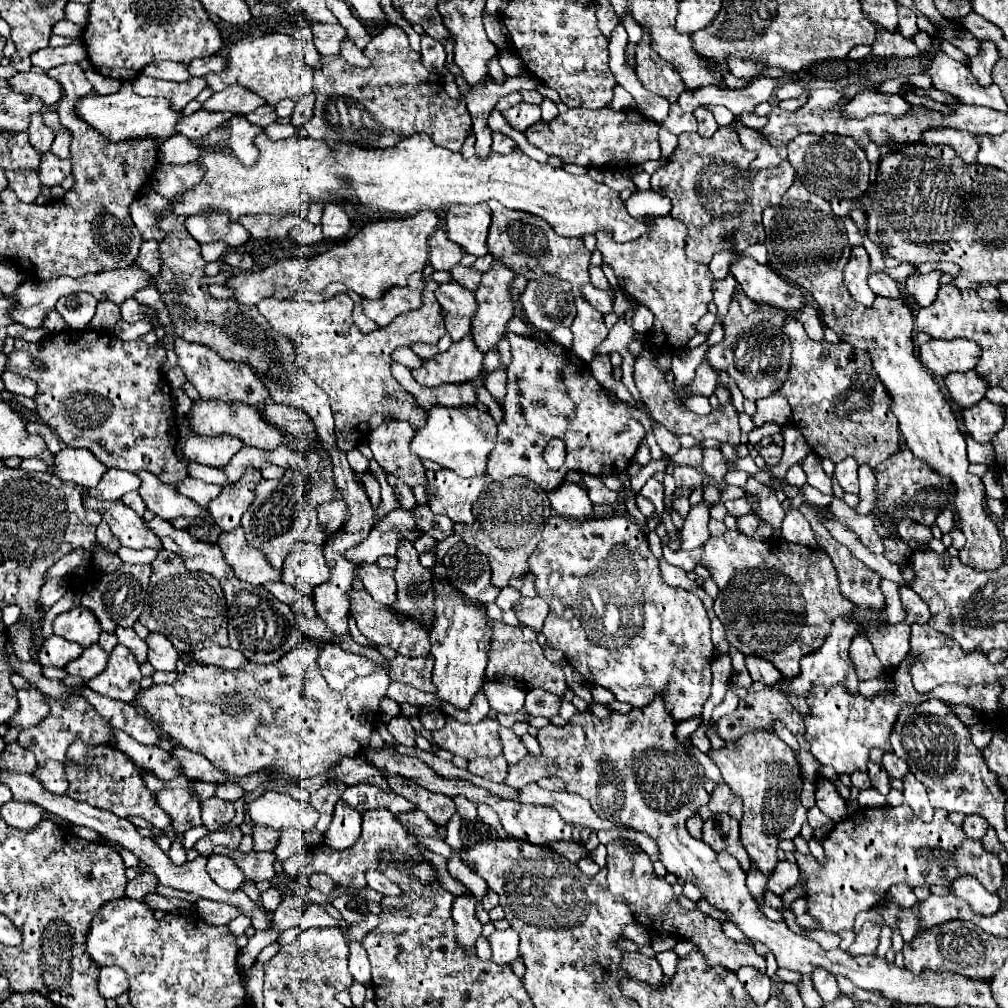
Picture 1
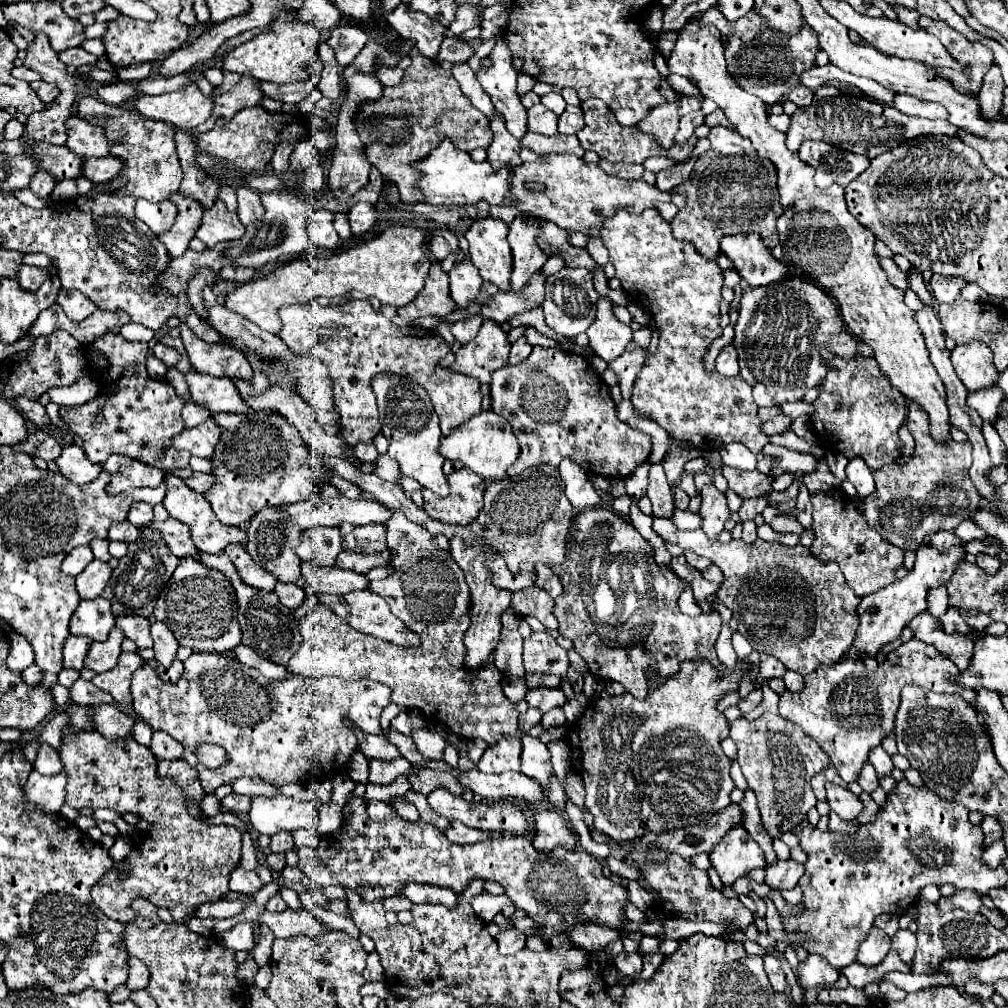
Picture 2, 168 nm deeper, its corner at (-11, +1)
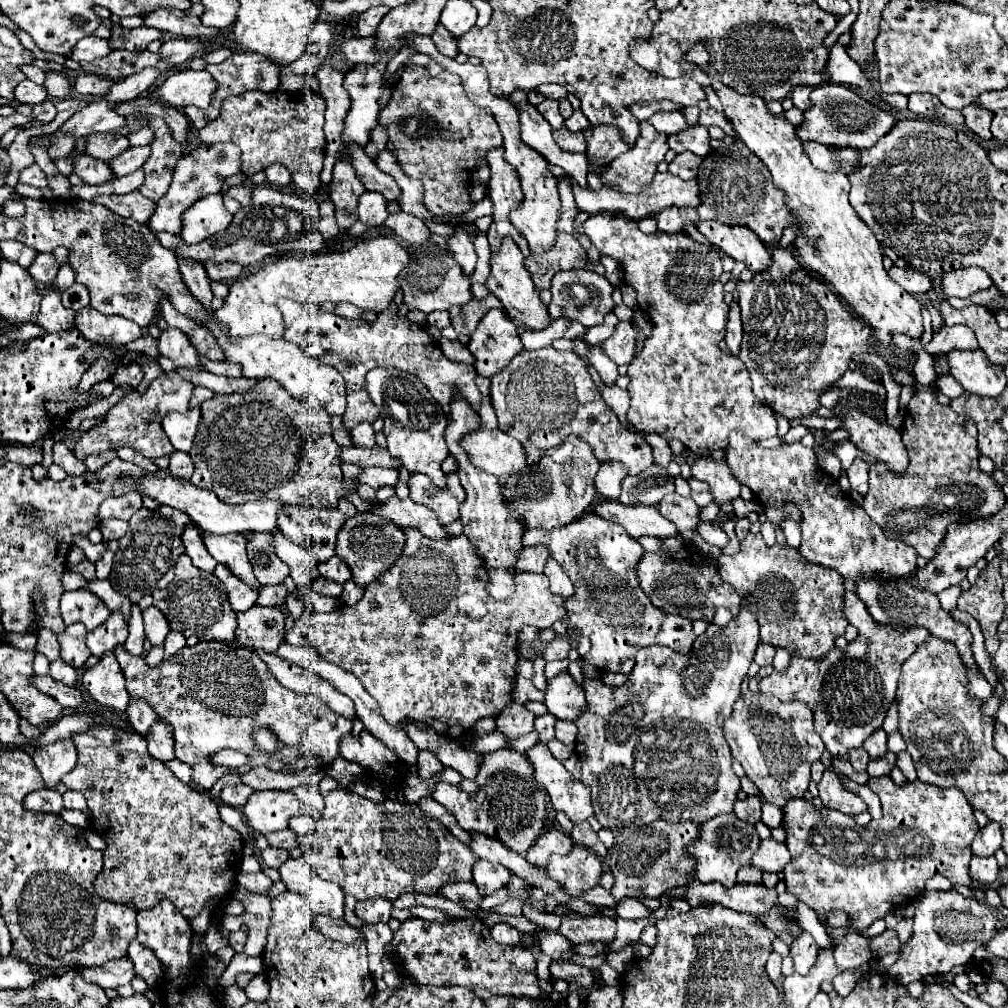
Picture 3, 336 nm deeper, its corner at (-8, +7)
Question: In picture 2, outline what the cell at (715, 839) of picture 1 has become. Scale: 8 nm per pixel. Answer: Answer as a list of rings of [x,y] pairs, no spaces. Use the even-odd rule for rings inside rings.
[[[741,825],[731,827],[709,857],[723,885],[731,885],[735,879],[747,875],[747,871],[755,867],[765,867],[763,851]]]

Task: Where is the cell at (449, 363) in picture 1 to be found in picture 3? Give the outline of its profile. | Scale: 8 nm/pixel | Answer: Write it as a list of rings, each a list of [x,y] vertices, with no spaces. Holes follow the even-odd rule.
[[[490,309],[480,321],[478,329],[472,333],[468,349],[476,359],[476,373],[492,377],[502,371],[512,357],[524,349],[524,345],[516,325],[508,321],[504,309]]]

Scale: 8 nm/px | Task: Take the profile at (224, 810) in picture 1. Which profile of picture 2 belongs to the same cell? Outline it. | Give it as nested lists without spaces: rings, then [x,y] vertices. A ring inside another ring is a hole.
[[[231,793],[225,799],[221,799],[221,807],[223,807],[223,811],[231,811],[231,813],[249,813],[251,799]]]

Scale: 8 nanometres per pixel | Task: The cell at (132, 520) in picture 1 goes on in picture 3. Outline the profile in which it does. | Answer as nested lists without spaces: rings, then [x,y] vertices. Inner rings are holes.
[[[186,525],[184,529],[184,537],[182,537],[184,545],[186,545],[186,555],[192,559],[194,567],[206,571],[206,573],[214,573],[216,569],[216,559],[208,553],[206,545],[204,545],[204,539],[200,535],[200,531],[194,527],[194,525]]]

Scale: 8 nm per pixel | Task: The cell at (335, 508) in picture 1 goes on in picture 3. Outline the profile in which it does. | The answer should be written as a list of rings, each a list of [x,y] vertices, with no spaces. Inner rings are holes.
[[[356,513],[354,517],[346,519],[346,523],[338,533],[336,555],[344,559],[346,565],[350,567],[352,581],[364,589],[368,583],[378,579],[388,567],[392,567],[392,563],[400,559],[404,543],[406,543],[406,535],[402,527],[374,513]]]

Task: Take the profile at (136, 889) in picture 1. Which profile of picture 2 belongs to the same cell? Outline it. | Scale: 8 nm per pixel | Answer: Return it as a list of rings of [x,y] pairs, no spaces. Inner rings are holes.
[[[83,731],[79,735],[67,735],[61,743],[61,759],[67,774],[66,800],[65,803],[76,810],[82,808],[97,809],[97,807],[109,807],[113,811],[123,815],[126,813],[139,813],[141,819],[151,821],[153,827],[145,835],[139,838],[139,847],[127,857],[131,863],[131,877],[127,879],[115,879],[115,875],[107,875],[107,879],[101,879],[93,889],[91,897],[93,901],[101,907],[101,911],[119,923],[131,921],[135,915],[129,909],[129,903],[135,897],[145,897],[157,907],[167,907],[173,915],[173,919],[191,919],[193,909],[201,903],[207,901],[219,901],[221,895],[229,889],[229,871],[239,863],[241,857],[241,833],[233,825],[221,825],[221,827],[207,827],[203,819],[195,819],[187,813],[187,803],[183,795],[179,795],[179,787],[173,783],[161,783],[157,777],[157,759],[153,757],[151,749],[145,745],[139,745],[135,739],[115,739],[109,741],[99,731]],[[95,771],[103,771],[95,779]],[[223,827],[225,827],[225,853],[213,853],[215,851],[215,839],[223,837]],[[195,839],[195,841],[193,841]],[[165,867],[171,869],[187,869],[187,867],[197,867],[197,873],[193,877],[149,877],[149,873],[163,871]]]

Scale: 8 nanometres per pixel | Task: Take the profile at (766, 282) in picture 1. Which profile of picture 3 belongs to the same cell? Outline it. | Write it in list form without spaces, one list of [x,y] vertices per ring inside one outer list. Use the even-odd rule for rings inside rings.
[[[700,221],[696,223],[696,229],[722,253],[730,255],[736,261],[742,261],[754,273],[766,269],[772,261],[764,243],[750,229],[730,227],[718,221]]]

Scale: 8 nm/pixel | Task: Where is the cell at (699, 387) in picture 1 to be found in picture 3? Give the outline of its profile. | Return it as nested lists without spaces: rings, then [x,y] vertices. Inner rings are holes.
[[[736,301],[730,303],[730,315],[726,323],[726,345],[732,355],[738,355],[742,341],[742,321],[740,321],[740,307]]]

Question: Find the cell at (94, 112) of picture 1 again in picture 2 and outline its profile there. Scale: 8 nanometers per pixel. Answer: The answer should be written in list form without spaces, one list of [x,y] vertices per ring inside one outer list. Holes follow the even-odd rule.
[[[187,87],[167,95],[139,95],[133,109],[145,119],[165,121],[175,129],[191,131],[211,115],[213,101],[201,93],[199,87]]]

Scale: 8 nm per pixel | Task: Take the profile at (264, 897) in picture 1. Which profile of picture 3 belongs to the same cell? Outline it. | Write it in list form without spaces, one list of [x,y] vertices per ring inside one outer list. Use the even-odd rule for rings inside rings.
[[[248,893],[242,899],[242,905],[244,905],[246,913],[240,917],[226,915],[222,921],[222,927],[228,931],[238,931],[242,925],[246,925],[248,927],[248,941],[244,945],[244,953],[250,957],[260,957],[264,953],[266,933],[268,933],[270,915],[272,915],[270,897]]]

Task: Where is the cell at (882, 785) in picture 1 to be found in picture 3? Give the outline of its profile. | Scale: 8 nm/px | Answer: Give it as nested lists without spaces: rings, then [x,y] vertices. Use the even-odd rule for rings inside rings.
[[[878,729],[872,733],[872,737],[868,737],[864,741],[864,749],[868,751],[870,757],[880,757],[880,753],[886,753],[886,731]]]

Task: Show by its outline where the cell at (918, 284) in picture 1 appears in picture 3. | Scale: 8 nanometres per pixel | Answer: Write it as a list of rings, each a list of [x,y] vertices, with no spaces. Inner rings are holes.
[[[968,267],[968,269],[956,269],[950,273],[944,273],[942,277],[942,291],[948,297],[960,297],[966,299],[982,289],[994,287],[990,275],[984,269]]]

